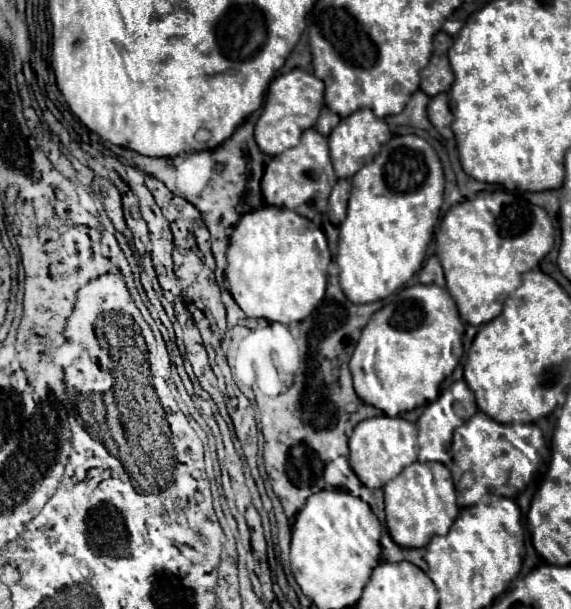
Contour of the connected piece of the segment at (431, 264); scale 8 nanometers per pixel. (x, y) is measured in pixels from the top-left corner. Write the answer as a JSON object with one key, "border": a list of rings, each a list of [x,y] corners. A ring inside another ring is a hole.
{"border":[[[430,257],[426,263],[424,263],[424,267],[420,269],[420,273],[418,273],[418,279],[420,279],[420,283],[436,283],[436,285],[444,285],[444,275],[442,275],[442,267],[440,267],[440,263],[438,263],[438,259],[436,257]]]}

